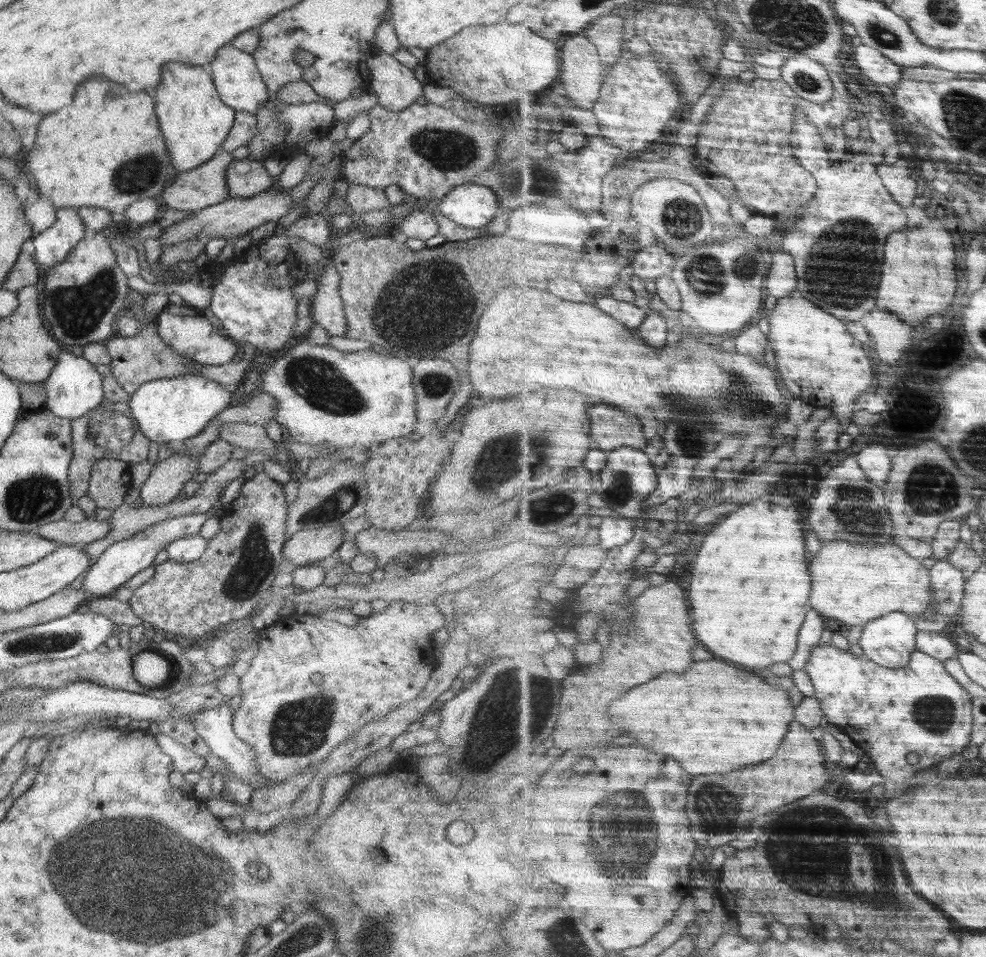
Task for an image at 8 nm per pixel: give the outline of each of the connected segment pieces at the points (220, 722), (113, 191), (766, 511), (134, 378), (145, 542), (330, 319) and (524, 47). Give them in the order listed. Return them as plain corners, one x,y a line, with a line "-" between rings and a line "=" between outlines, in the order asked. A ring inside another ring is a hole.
226,703
220,707
203,711
188,720
193,722
196,733
204,739
211,753
224,761
225,768
230,768
239,779
250,784
250,788
262,788
270,781
258,769
259,757
254,748
236,736
232,727
232,714
229,704
=
90,78
78,86
70,106
48,114
40,126
34,148
28,152
28,170
38,192
60,208
100,207
111,213
124,214
128,206
142,199
160,197
175,170
170,166
168,146
158,130
154,100
146,92
128,92
124,86
106,78
=
768,494
740,512
723,517
704,538
697,560
691,566
686,579
689,602
692,608
696,636
718,656
738,662
746,668
771,668
778,662
792,660
799,649
799,636
808,618
811,605
812,576
808,566
808,548
804,538
804,526
800,526
802,514
780,494
=
142,321
138,334
126,337
112,336
104,343
111,357
109,365
112,376
129,395
136,392
138,386
144,384
144,382
159,378
172,378
186,373
196,374
194,368
192,368
192,365
196,362
176,355
158,336
157,326
147,324
145,321
=
205,513
176,516
176,518
170,518
166,522
152,524
150,528
140,530
130,538
112,543
112,545
106,547
104,553
96,559
96,562
90,565
90,569
82,580
81,588
84,588
86,594
94,599
113,596
115,591
126,584
136,573
156,564
155,560
158,558
158,551
162,547
167,547
170,542
180,537
203,533
207,519
208,516
=
328,260
321,265
317,291
311,298
310,316
328,331
330,337
344,336
348,323
339,292
340,278
331,265
=
514,24
470,26
440,46
426,50
428,83
450,87
464,99
496,111
496,102
530,103
559,83
562,49
558,41
542,38
538,32
-
540,94
540,96
534,96

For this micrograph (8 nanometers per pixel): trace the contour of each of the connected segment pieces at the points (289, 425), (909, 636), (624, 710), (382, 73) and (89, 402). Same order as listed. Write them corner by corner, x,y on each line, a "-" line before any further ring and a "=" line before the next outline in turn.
308,341
286,350
284,356
273,355
259,380
262,392
276,400
274,419
288,430
291,440
310,446
334,446
338,451
362,449
382,444
386,440
407,437
422,427
416,416
416,396
412,386
412,370
405,360
390,354
372,352
340,352
329,345
319,346
=
905,612
890,613
864,626
863,634
858,643
864,650
864,654
874,659
876,663
893,669
904,668
910,664
913,654
918,651
917,636
921,630
917,623
917,618
=
704,660
696,662
686,674
664,674
654,682
630,690
622,700
616,700
608,712
614,724
638,740
638,746
678,758
690,774
700,776
740,770
776,756
794,720
794,708
790,694
784,688
776,688
724,660
=
378,52
366,62
371,77
372,90
376,93
378,104
390,112
400,112
411,104
420,101
423,96
424,84
414,76
414,72
402,65
394,56
386,52
=
64,348
58,362
53,366
52,372
44,381
47,392
44,408
50,410
55,416
68,418
68,420
84,416
89,410
98,408
100,402
104,400
102,377
90,361
80,356
74,356
68,348

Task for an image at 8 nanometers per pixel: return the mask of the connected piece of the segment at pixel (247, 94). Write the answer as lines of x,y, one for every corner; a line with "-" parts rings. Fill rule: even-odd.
231,44
224,45
218,49
214,60
209,62
206,68
212,76
212,82
214,82
222,102
231,109
254,115
259,108
267,104
270,96
259,70
256,68
252,54
238,50

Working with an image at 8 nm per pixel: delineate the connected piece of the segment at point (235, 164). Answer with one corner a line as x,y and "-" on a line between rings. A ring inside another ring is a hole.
233,159
226,170
226,184
230,198
245,199
270,188
274,176
266,170
263,161

